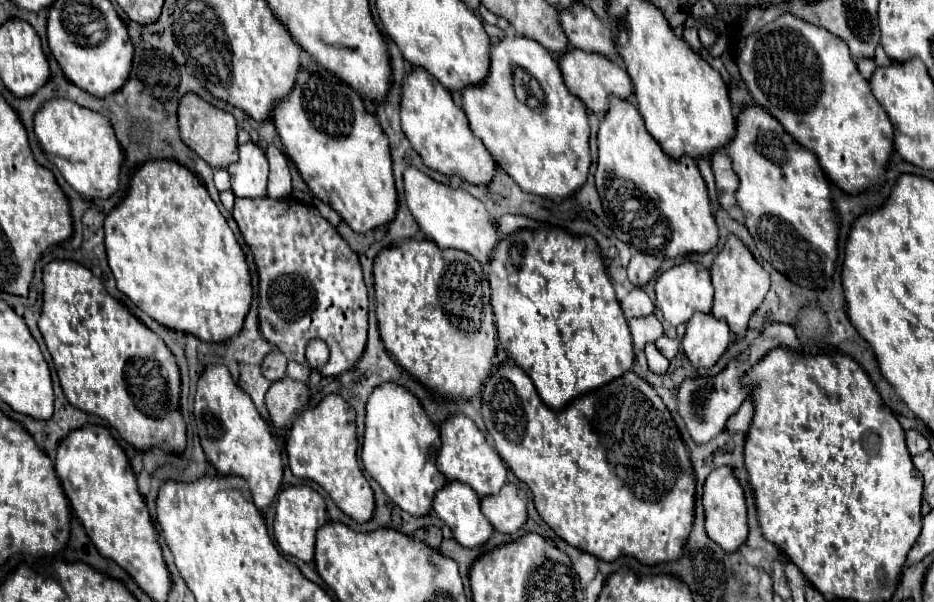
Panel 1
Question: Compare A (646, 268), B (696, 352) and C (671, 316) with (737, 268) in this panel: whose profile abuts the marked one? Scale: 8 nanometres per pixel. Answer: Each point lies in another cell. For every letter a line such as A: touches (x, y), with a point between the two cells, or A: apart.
A: apart
B: touches (725, 321)
C: touches (713, 289)

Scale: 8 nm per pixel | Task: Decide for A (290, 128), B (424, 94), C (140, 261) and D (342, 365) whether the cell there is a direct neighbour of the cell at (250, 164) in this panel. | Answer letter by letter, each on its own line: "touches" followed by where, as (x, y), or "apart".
A: apart
B: apart
C: apart
D: touches (252, 197)

